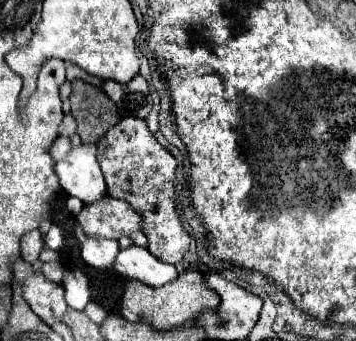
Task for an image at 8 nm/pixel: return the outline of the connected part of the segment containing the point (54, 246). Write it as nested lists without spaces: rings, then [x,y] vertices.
[[[51,226],[51,230],[45,234],[45,246],[51,250],[59,250],[63,244],[63,236],[61,230],[57,226]]]

